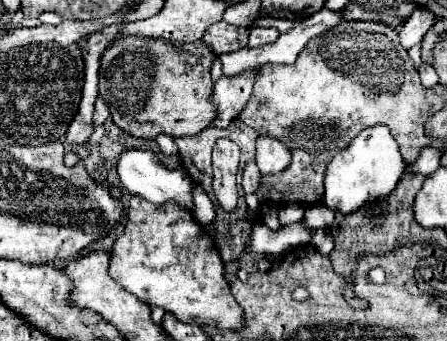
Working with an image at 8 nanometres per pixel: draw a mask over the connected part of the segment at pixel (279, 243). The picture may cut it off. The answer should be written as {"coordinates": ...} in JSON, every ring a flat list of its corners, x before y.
{"coordinates":[[301,221,283,225,277,231,271,231,265,223,257,223,247,247,249,251,255,251,255,253,279,255,287,249,311,243,311,235,313,235,313,229]]}

